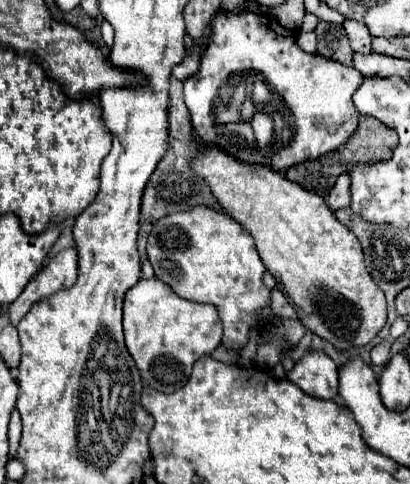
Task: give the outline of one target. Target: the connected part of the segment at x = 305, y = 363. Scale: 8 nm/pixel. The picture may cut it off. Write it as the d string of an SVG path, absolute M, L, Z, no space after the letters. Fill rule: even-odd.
M308 351L288 373L304 393L318 399L334 399L338 395L338 367L324 351Z

